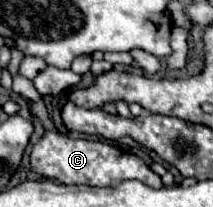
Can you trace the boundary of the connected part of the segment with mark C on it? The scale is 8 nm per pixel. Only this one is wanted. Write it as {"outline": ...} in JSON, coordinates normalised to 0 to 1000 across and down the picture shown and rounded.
{"outline":[[[211,633],[183,691],[146,729],[146,816],[211,855],[277,874],[296,894],[446,894],[446,903],[549,903],[568,874],[653,865],[662,884],[746,913],[746,845],[718,836],[671,768],[577,739],[568,720],[502,700],[484,681],[418,681],[418,671],[333,671],[286,652],[277,633]]]}

